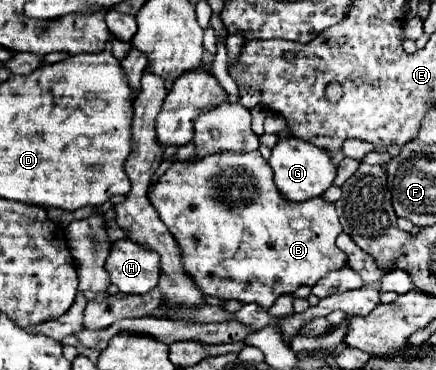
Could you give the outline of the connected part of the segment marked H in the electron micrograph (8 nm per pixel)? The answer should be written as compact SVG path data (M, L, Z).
M129 238L117 240L107 260L107 272L111 284L123 294L147 294L159 280L159 256Z

